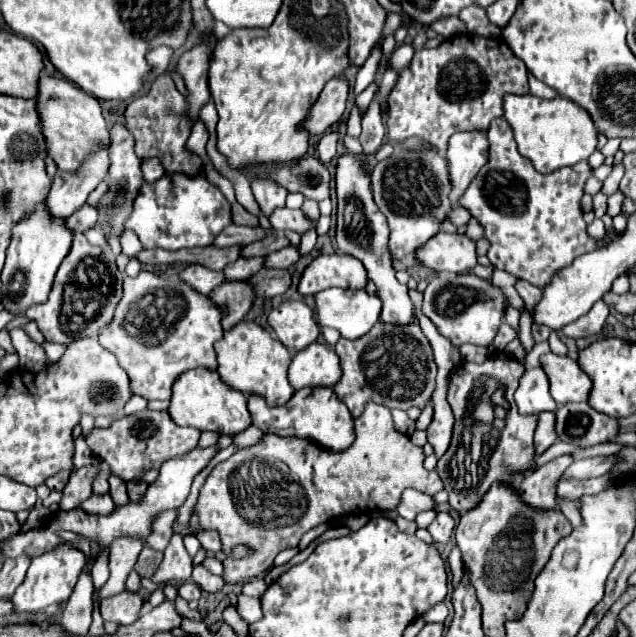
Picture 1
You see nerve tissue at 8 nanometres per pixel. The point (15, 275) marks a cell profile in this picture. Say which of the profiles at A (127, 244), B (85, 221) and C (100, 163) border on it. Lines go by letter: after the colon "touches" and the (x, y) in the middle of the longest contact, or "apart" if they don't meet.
A: apart
B: touches (68, 227)
C: touches (53, 215)

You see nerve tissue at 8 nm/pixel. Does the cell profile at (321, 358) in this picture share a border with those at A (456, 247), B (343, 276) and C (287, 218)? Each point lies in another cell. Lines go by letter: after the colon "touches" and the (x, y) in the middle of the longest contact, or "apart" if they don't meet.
A: apart
B: apart
C: apart

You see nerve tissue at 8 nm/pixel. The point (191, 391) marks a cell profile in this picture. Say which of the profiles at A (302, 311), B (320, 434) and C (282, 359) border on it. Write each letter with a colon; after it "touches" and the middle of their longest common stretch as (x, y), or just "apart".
A: apart
B: touches (248, 410)
C: touches (229, 386)

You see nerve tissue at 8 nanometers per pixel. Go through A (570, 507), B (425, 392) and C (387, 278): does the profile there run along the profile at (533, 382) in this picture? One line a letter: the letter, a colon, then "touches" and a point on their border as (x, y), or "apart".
A: apart
B: apart
C: apart

